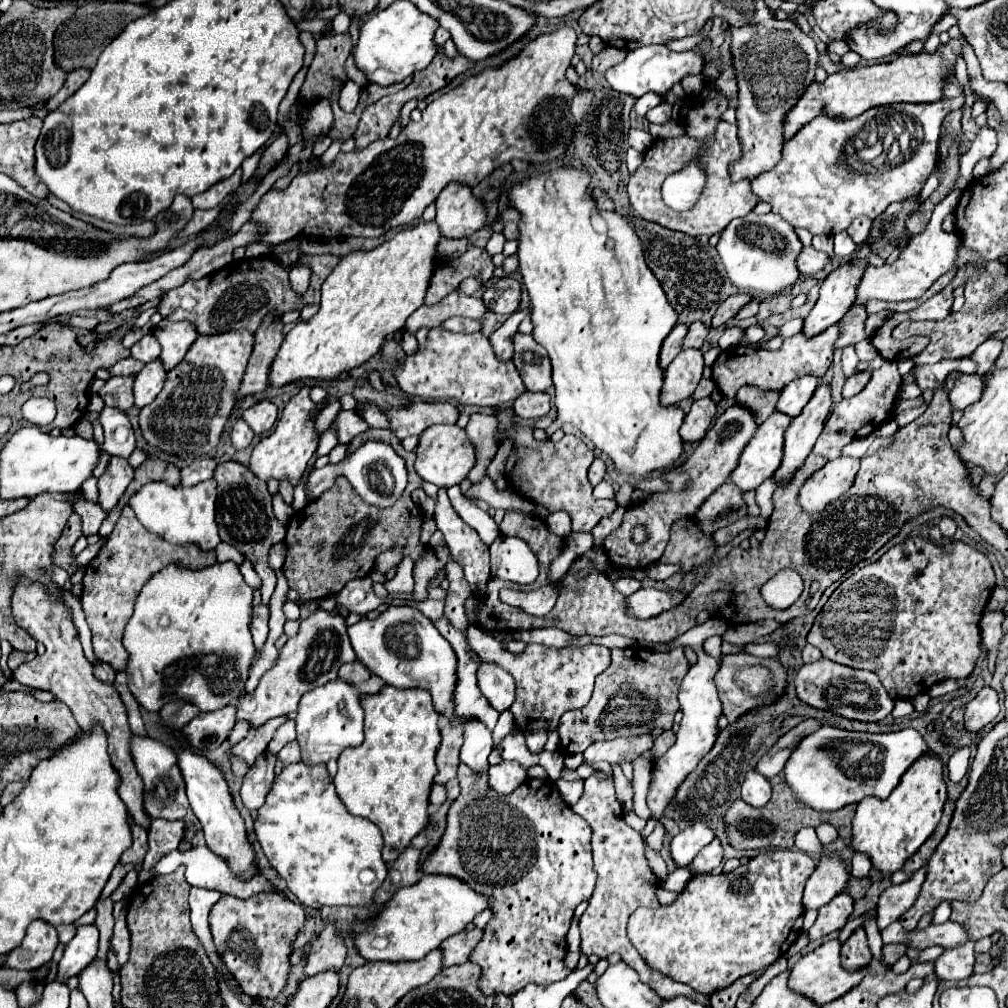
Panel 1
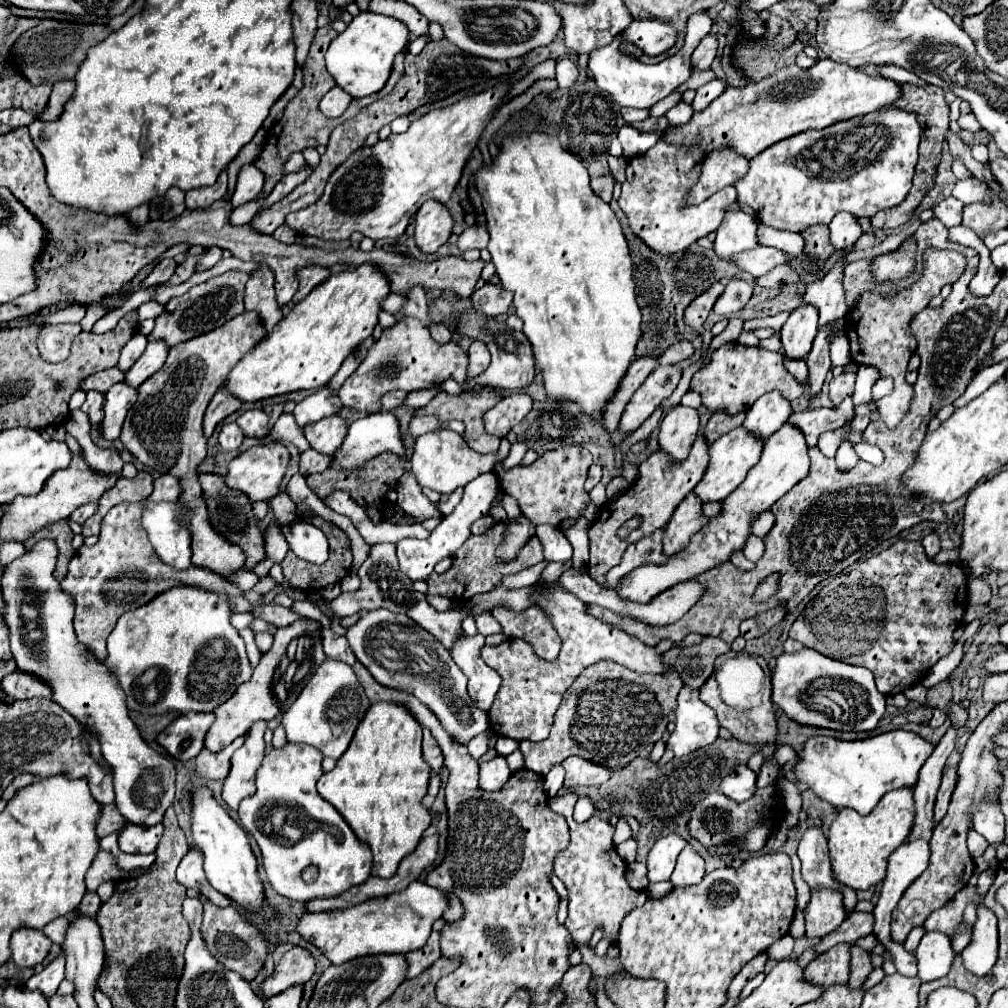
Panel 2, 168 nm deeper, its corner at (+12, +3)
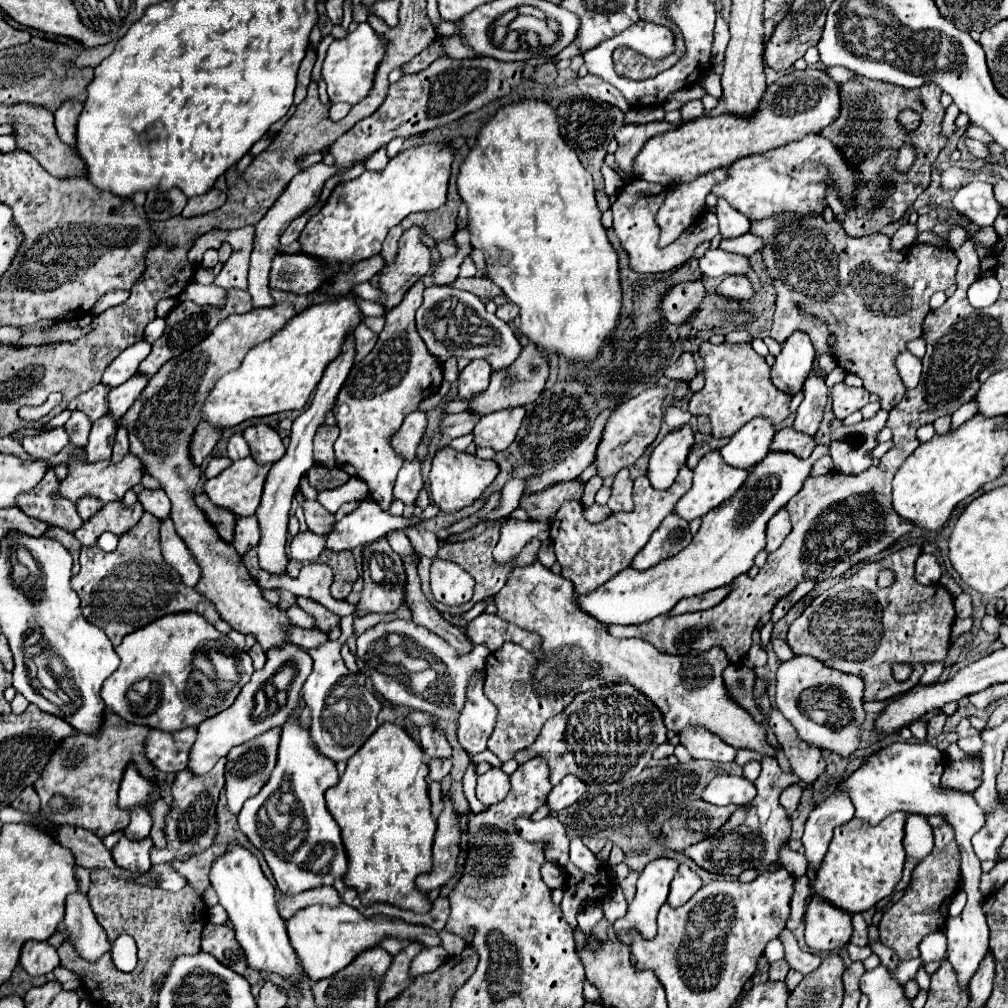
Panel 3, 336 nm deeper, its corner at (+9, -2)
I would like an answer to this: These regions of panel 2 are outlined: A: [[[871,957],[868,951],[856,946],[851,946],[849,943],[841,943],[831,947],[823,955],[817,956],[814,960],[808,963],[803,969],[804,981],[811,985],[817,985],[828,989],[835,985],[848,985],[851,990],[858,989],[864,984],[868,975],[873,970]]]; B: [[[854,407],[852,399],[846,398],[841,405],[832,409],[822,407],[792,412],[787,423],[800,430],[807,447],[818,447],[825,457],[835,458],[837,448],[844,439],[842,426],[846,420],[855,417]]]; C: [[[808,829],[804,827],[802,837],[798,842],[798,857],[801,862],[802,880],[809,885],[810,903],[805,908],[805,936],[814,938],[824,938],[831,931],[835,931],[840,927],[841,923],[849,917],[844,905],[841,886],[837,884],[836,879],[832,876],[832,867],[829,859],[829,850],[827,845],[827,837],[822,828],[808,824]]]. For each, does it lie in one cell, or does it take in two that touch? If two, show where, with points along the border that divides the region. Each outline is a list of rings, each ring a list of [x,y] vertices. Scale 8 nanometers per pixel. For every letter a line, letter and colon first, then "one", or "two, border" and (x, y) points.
A: two, border (851, 946), (849, 965), (847, 984)
B: two, border (841, 428), (826, 431), (818, 439), (817, 446)
C: two, border (811, 888), (828, 886), (840, 890)

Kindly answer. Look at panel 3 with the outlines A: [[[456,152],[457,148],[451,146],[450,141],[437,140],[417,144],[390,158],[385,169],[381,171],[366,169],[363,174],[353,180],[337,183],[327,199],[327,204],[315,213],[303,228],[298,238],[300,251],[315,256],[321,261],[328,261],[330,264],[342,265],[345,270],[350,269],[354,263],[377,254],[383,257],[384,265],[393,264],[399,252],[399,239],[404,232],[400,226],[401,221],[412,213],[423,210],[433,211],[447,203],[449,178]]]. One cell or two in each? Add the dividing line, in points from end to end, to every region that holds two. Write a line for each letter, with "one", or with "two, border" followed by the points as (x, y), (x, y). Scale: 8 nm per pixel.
A: two, border (399, 225), (395, 225), (384, 237), (379, 250), (380, 253)

